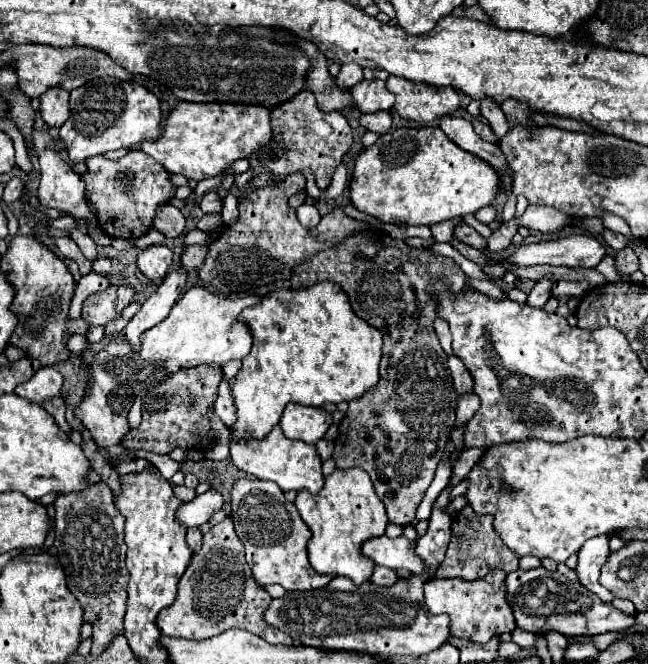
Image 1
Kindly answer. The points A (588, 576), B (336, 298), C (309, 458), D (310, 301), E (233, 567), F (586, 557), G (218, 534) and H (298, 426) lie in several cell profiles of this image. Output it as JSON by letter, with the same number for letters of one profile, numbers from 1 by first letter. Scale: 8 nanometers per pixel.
{"A":1,"B":2,"C":3,"D":2,"E":4,"F":1,"G":4,"H":5}

